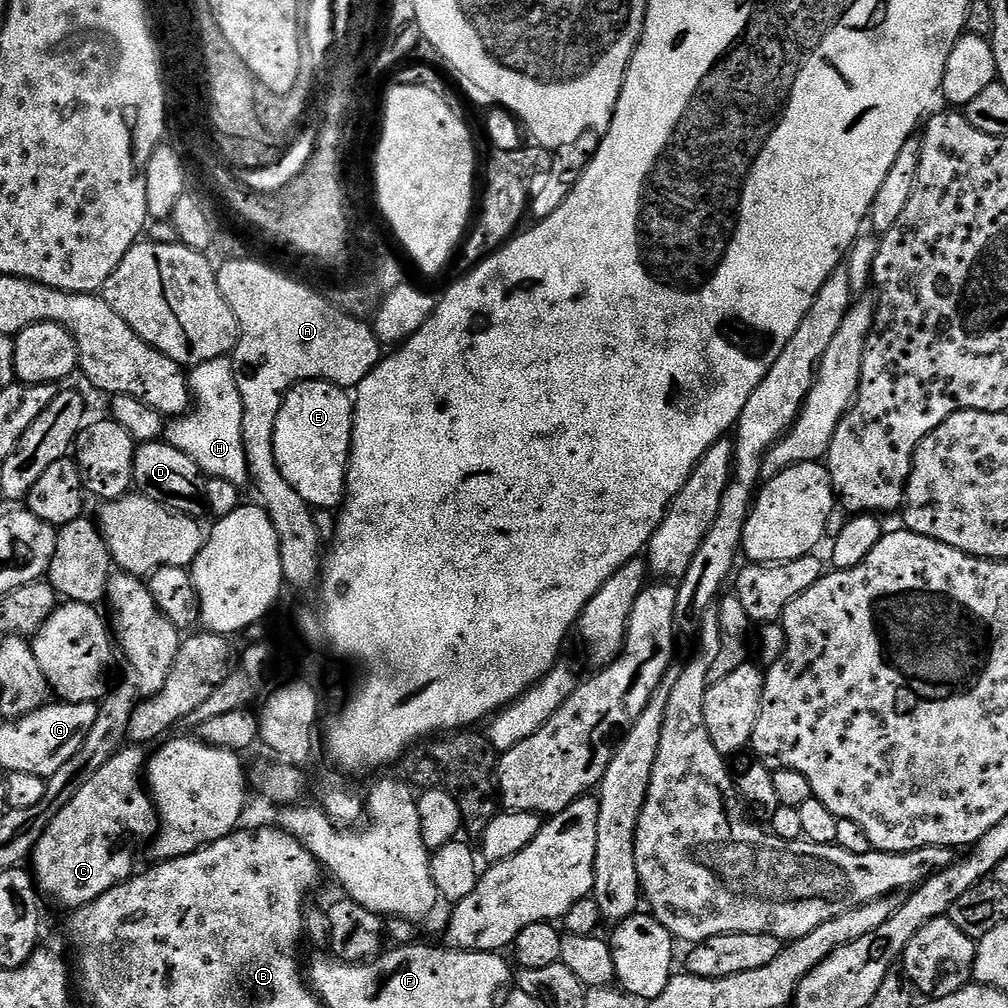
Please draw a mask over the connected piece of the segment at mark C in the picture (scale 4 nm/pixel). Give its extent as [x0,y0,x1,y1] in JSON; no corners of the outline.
[30,746,158,910]

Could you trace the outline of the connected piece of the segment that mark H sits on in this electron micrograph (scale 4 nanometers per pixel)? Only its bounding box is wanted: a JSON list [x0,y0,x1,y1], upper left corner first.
[167,356,250,486]

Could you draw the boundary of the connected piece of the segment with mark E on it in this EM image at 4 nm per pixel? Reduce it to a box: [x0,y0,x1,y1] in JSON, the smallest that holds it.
[274,380,353,509]

